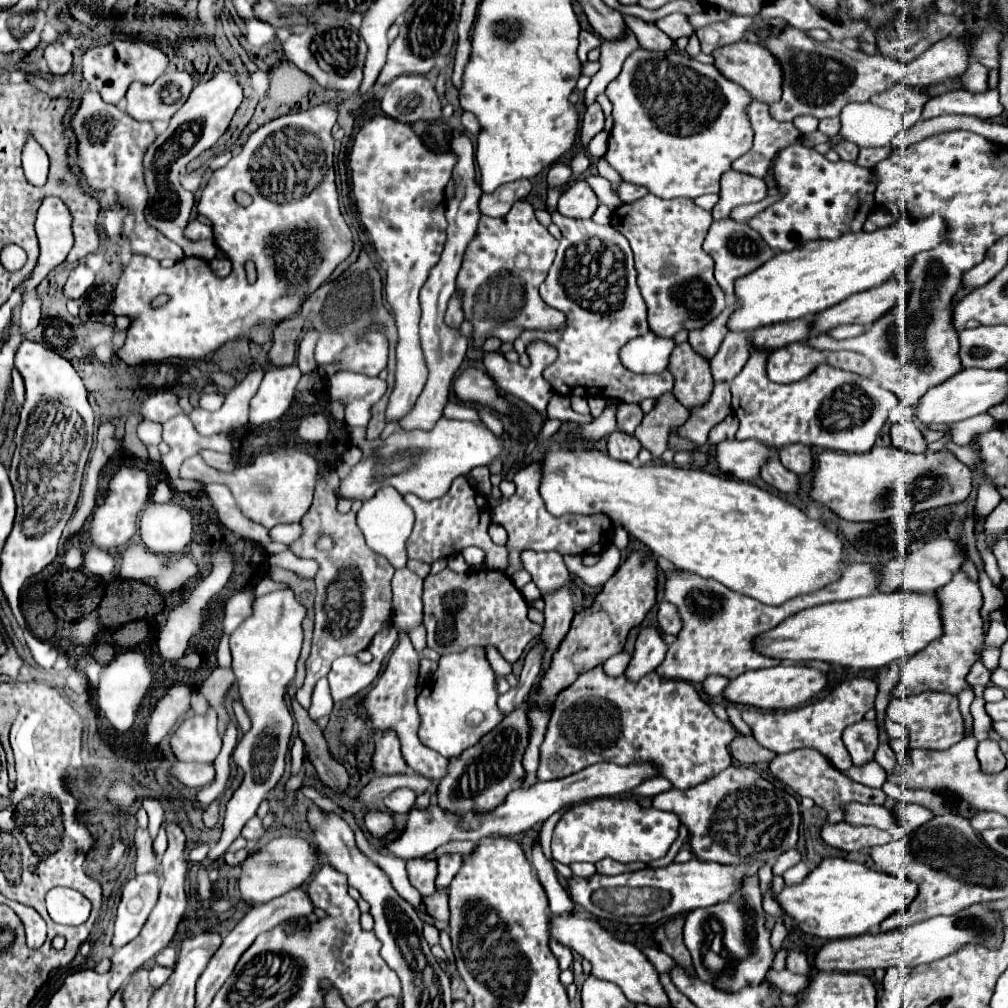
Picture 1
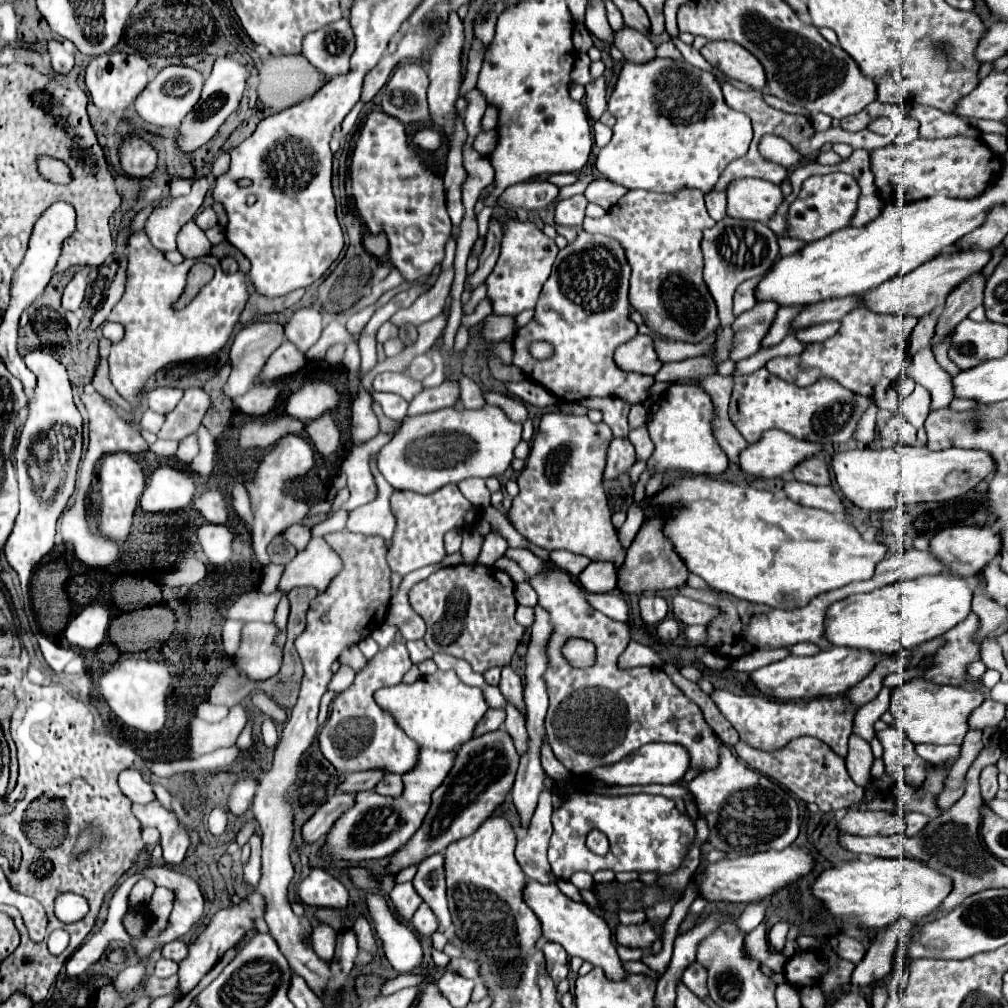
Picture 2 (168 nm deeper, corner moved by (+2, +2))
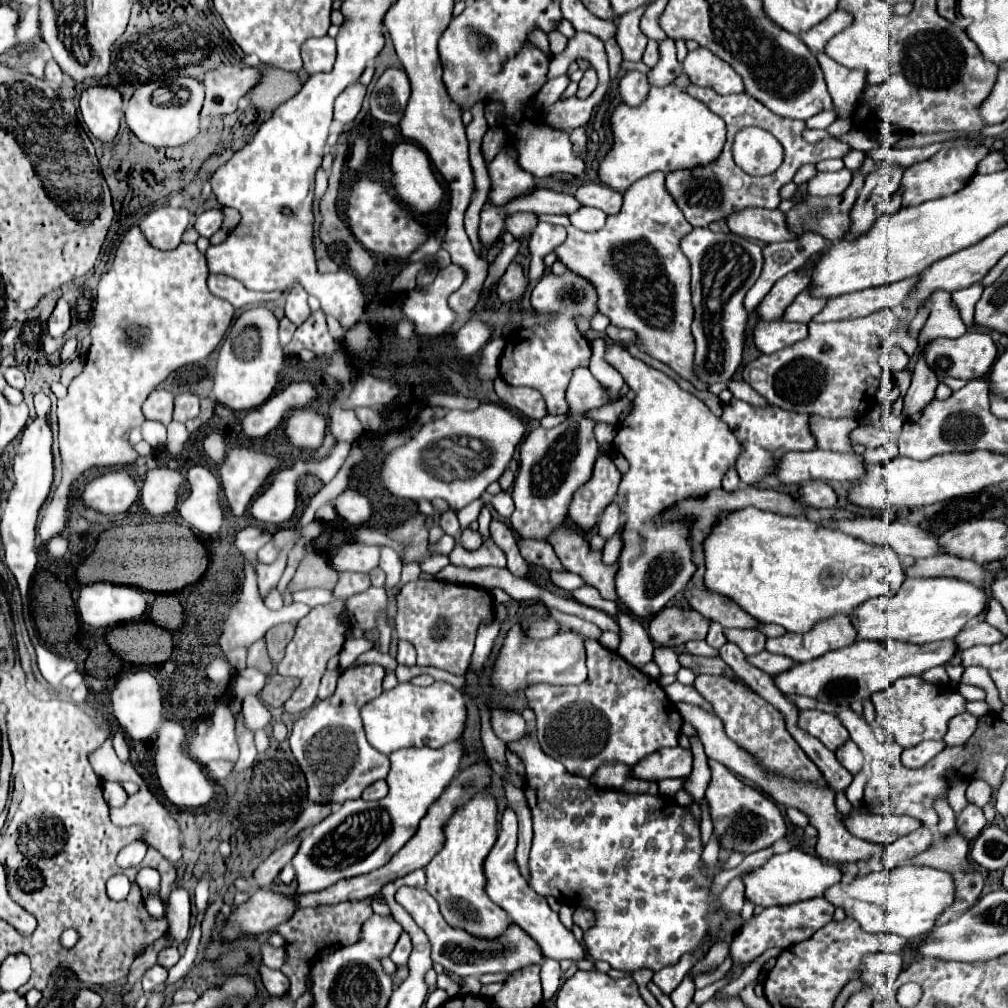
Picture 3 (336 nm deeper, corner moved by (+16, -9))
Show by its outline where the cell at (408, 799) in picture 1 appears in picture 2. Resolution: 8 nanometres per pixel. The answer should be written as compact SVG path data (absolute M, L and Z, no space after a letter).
M384 774L384 778L374 788L378 794L384 796L400 796L402 794L402 778L400 774Z

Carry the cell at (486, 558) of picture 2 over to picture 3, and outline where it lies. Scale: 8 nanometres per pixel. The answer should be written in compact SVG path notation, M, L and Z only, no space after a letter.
M484 505L482 511L480 511L480 517L478 517L478 523L480 523L480 535L484 539L484 543L490 539L490 531L488 531L488 523L492 521L492 515L490 515L490 509Z

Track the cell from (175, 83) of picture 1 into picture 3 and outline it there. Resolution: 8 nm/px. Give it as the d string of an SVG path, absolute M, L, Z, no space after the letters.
M176 77L168 81L150 81L136 89L126 105L126 125L142 141L152 147L176 147L190 141L200 127L202 85L190 77Z

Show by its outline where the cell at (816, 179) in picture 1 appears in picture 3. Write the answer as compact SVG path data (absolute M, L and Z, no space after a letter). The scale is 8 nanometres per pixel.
M746 127L734 139L734 161L748 175L772 175L782 163L782 145L760 127Z

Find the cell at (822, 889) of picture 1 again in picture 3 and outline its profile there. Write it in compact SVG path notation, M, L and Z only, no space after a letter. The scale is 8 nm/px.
M902 865L890 871L884 869L856 877L850 883L840 881L824 893L824 899L834 907L844 909L866 933L892 933L912 939L926 935L934 927L936 917L952 903L954 881L944 871L932 867Z

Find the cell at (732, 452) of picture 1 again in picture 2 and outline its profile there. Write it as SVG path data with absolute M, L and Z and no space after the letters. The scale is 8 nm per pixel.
M768 430L760 442L740 454L740 468L762 478L784 478L804 458L820 456L822 444L798 440L782 430Z

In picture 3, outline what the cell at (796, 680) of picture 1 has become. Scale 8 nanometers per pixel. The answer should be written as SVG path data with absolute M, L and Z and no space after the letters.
M858 641L844 649L828 651L824 657L812 659L808 663L796 663L790 671L774 675L774 685L784 695L804 695L822 703L850 705L890 687L900 677L920 675L936 665L948 663L954 651L956 649L952 641L938 641L932 645L908 645L900 641L890 641L890 645L884 645L878 641Z

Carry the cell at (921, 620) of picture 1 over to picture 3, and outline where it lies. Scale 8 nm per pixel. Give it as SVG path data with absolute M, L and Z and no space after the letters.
M910 577L902 583L896 597L876 597L864 601L850 615L858 641L886 641L898 639L912 645L924 645L944 639L954 639L962 627L982 613L986 607L986 595L972 583L960 579L924 579Z

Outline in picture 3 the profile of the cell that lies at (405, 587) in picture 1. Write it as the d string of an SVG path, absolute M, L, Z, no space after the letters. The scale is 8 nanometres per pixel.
M398 639L396 661L402 663L402 665L414 665L416 663L416 649L414 649L414 645L404 641L404 639Z

